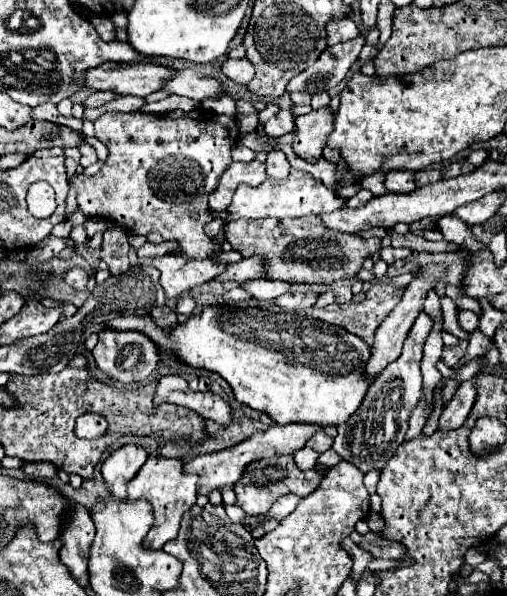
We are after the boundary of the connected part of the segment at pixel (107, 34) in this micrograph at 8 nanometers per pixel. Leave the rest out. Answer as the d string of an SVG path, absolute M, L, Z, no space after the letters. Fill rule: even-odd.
M90 16L90 22L92 22L92 26L96 28L96 32L100 34L102 40L106 40L106 42L114 40L114 24L112 24L110 18L104 18L104 16Z

